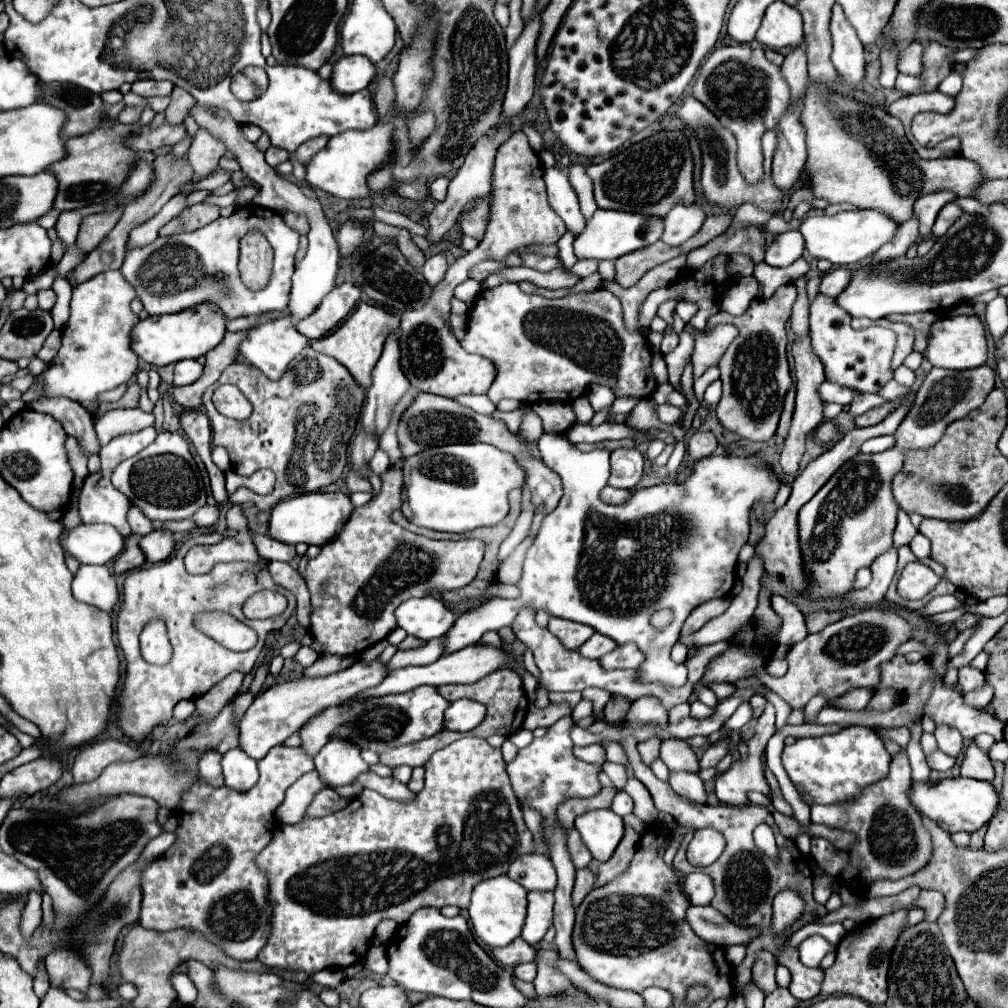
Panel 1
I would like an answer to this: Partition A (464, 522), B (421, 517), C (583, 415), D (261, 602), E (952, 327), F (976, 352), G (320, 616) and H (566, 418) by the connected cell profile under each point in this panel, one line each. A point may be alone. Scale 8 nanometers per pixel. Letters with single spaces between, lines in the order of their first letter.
A B
C
D
E F
G
H

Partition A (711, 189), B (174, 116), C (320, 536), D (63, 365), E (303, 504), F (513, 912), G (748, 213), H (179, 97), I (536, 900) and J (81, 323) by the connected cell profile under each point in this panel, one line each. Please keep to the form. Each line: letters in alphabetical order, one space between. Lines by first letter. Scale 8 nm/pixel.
A
B H
C E
D J
F
G
I

